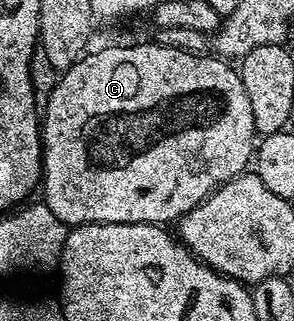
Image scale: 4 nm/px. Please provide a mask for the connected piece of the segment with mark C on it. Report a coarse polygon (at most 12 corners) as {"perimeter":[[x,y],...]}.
{"perimeter":[[90,50],[43,103],[44,206],[169,225],[252,164],[212,54]]}

